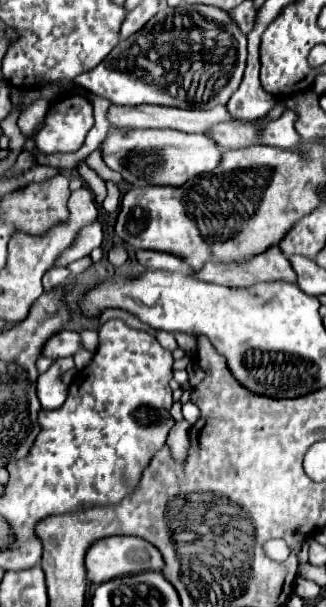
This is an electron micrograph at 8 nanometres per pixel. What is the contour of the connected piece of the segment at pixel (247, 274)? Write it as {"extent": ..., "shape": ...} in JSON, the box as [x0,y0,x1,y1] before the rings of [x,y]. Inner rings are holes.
{"extent":[193,246,295,288],"shape":[[[279,246],[267,248],[263,254],[253,256],[245,262],[205,262],[205,266],[193,274],[197,280],[213,282],[221,286],[233,288],[247,288],[257,282],[271,282],[271,280],[285,280],[295,282],[295,270],[291,270],[291,262],[283,256]]]}

